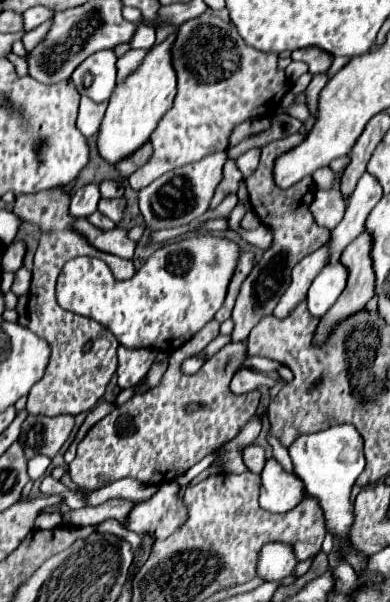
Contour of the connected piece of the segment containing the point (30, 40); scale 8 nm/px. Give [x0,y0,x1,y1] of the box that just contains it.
[22,21,50,51]

